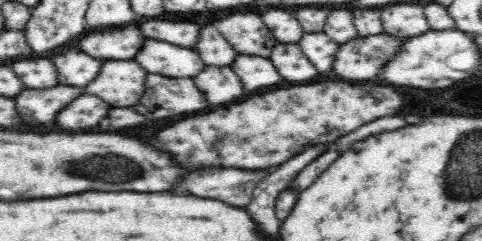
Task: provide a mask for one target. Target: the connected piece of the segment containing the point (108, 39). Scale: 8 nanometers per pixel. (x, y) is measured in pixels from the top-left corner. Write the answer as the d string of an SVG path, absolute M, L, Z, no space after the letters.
M121 28L110 32L95 32L84 36L78 49L101 60L133 60L147 37L137 28Z

